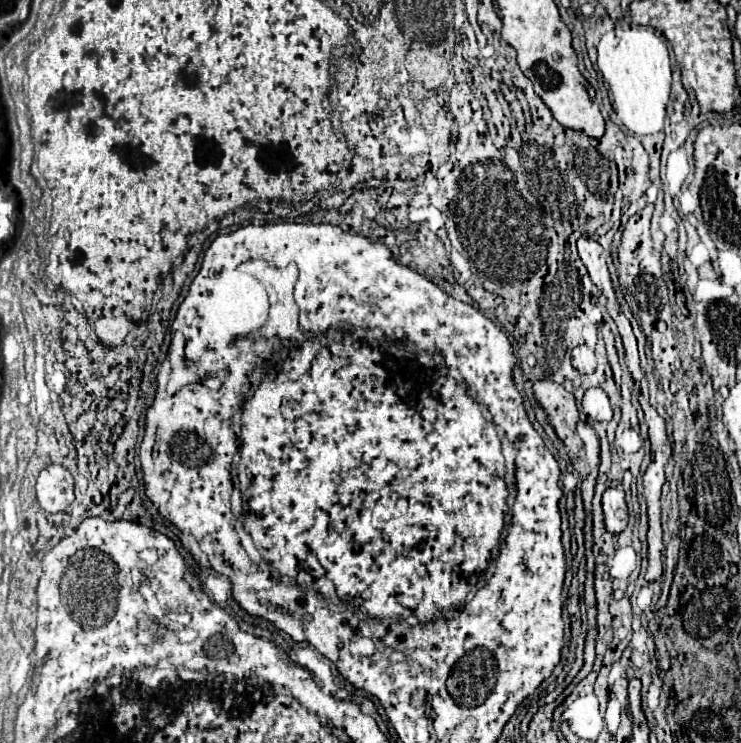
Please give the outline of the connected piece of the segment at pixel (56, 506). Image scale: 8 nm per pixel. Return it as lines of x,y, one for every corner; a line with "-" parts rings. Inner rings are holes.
62,465
46,467
36,483
36,495
42,509
56,513
64,511
74,501
74,479

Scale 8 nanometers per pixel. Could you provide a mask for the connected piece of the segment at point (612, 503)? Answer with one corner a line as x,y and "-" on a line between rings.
610,487
602,495
602,509
604,509
604,525
610,533
624,531
628,523
628,507
624,499
622,487

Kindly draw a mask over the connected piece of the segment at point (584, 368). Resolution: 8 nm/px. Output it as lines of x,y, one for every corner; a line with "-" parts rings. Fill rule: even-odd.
578,345
572,349
572,365
580,371
580,373
594,373
596,369
596,355
590,347
586,345

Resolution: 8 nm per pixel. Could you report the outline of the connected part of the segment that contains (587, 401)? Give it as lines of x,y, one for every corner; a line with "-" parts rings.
590,387
582,397
582,409
588,417
596,421
610,421
612,419
612,407
608,401
608,395
600,387

